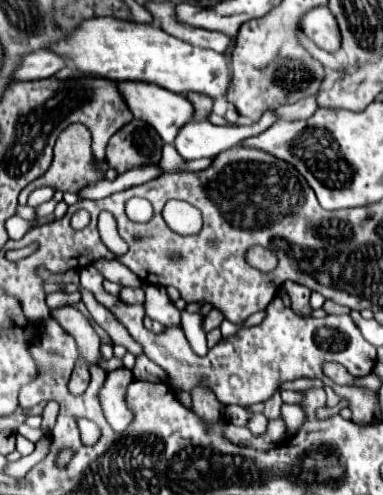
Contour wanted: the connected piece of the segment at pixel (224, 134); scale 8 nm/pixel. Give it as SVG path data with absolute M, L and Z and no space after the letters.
M267 110L257 124L249 126L215 126L207 120L189 122L177 134L175 148L185 160L215 158L219 152L237 146L241 140L265 132L277 120L275 110Z

